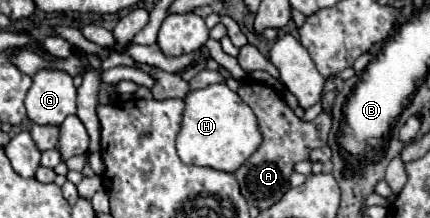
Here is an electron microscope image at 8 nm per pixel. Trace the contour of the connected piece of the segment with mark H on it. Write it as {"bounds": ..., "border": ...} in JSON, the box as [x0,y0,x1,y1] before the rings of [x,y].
{"bounds":[177,83,261,173],"border":[[[225,83],[191,91],[185,97],[183,125],[177,135],[177,153],[183,163],[235,173],[237,167],[241,167],[241,163],[245,163],[245,159],[249,159],[249,155],[257,151],[259,145],[261,131],[255,113]]]}

